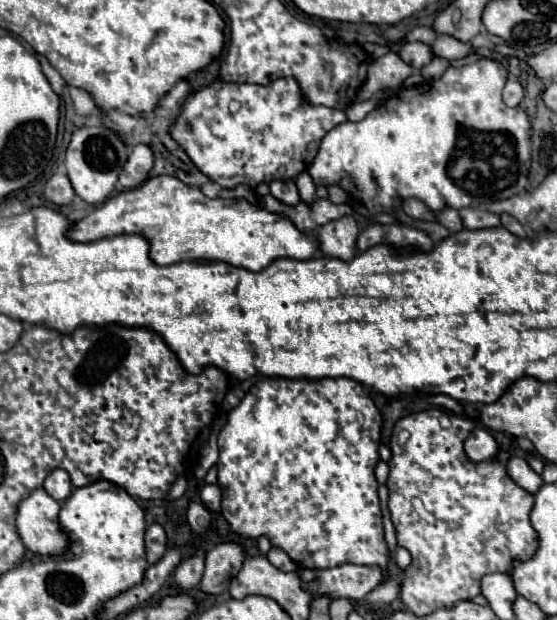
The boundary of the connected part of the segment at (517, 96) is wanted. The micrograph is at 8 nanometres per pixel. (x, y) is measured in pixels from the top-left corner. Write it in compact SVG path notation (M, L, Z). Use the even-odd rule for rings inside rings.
M510 78L506 82L506 86L504 86L504 94L502 96L504 96L504 104L506 106L518 106L520 100L524 98L524 88L518 84L518 80Z

